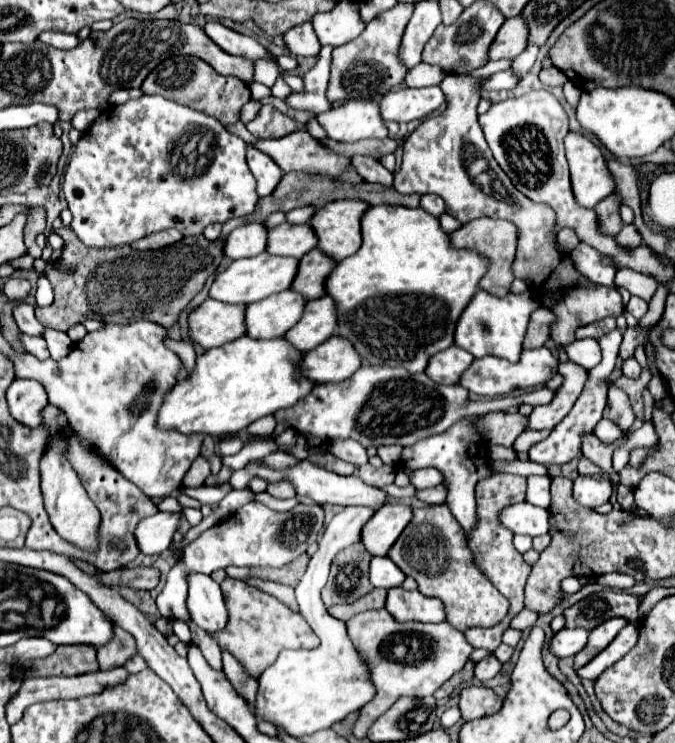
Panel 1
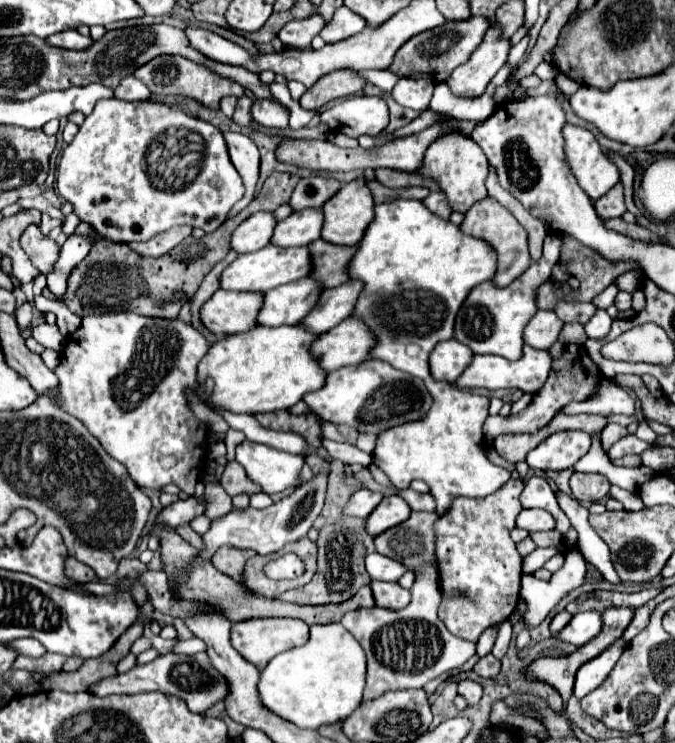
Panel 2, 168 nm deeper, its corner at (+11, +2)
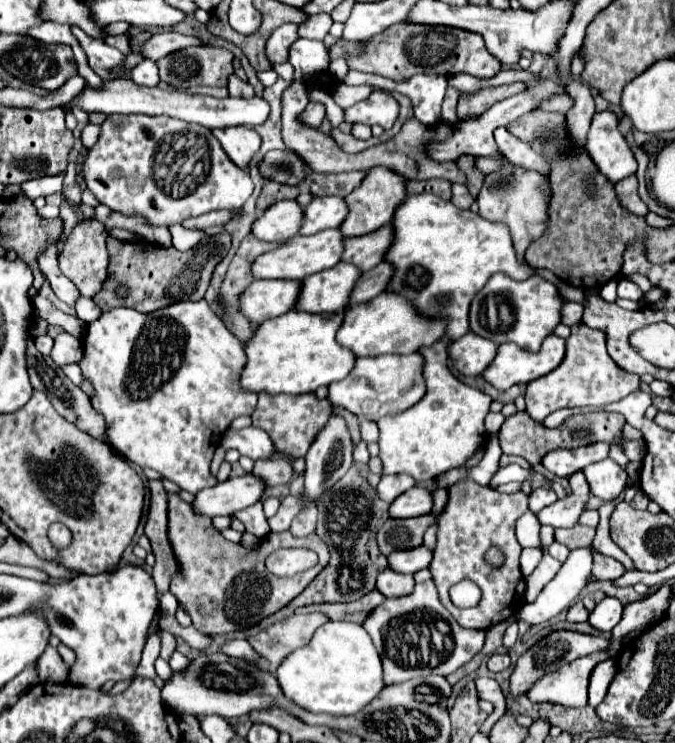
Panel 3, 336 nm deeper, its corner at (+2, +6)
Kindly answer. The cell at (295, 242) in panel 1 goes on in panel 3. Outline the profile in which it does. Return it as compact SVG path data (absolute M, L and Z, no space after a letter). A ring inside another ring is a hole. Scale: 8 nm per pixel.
M334 195L314 197L312 203L306 207L300 235L314 235L324 229L340 227L346 215L348 215L348 205L342 197L334 197Z

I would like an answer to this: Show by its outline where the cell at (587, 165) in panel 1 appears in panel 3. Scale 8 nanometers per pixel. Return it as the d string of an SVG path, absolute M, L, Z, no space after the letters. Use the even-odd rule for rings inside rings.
M600 111L594 115L586 149L596 167L612 183L636 173L634 153L624 135L618 131L618 117L612 111Z

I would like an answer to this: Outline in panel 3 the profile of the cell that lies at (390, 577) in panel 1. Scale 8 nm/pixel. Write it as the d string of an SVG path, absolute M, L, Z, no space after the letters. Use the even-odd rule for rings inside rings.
M418 545L414 549L394 551L388 557L388 565L398 573L416 573L420 569L426 569L432 561L432 549L426 545Z

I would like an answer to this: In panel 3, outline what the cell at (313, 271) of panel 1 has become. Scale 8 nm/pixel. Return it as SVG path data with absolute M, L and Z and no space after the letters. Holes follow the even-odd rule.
M392 223L380 227L378 231L362 237L350 237L346 239L346 251L342 255L342 261L352 263L360 267L362 271L374 269L374 265L384 261L386 251L390 249L394 241L394 227Z

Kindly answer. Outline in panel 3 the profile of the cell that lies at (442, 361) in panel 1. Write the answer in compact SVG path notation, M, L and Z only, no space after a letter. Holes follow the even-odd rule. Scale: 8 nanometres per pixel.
M472 331L450 345L452 363L464 375L480 375L494 361L496 351L498 345L494 341L478 337Z

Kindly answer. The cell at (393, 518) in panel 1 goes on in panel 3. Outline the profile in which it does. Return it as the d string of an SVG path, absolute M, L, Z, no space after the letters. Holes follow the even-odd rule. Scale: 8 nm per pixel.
M412 487L390 505L390 517L404 519L404 517L418 517L432 513L432 491L424 487Z

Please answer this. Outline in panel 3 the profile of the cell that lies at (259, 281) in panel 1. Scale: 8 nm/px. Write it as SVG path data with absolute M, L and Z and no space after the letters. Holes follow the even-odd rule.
M328 229L310 237L296 235L286 243L282 243L278 249L260 255L252 265L252 273L256 279L304 279L312 273L336 265L342 257L342 251L344 251L344 235L338 229Z

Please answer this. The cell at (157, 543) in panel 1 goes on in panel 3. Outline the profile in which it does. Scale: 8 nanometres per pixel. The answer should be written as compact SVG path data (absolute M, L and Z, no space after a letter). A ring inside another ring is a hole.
M244 473L240 477L230 477L216 487L204 489L196 495L192 503L196 513L216 517L216 515L234 515L240 509L246 509L262 499L266 493L266 481L262 477L254 477L252 473Z

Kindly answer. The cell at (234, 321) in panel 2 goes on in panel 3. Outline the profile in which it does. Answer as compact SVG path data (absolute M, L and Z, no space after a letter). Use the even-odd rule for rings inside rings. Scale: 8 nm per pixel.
M256 279L240 299L240 311L254 323L274 319L288 313L298 299L298 285L302 281L262 281Z

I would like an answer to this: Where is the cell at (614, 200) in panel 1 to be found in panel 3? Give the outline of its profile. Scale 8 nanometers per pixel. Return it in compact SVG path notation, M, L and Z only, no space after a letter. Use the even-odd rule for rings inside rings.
M636 175L624 177L622 181L616 183L616 195L620 199L620 203L634 215L648 215L648 205L640 199L638 195L638 181Z

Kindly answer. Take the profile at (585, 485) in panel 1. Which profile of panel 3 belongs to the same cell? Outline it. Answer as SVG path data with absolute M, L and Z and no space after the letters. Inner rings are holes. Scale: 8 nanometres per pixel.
M604 459L594 465L588 465L584 469L584 475L588 479L592 495L604 501L614 501L626 487L626 479L628 479L626 471L612 459Z

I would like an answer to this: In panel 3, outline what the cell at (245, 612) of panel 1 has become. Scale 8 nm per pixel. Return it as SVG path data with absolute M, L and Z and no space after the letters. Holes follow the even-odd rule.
M322 613L312 615L294 615L282 623L270 625L268 629L260 631L258 635L250 637L250 645L256 649L258 655L268 659L270 671L274 673L276 667L294 651L310 643L314 631L328 621Z

